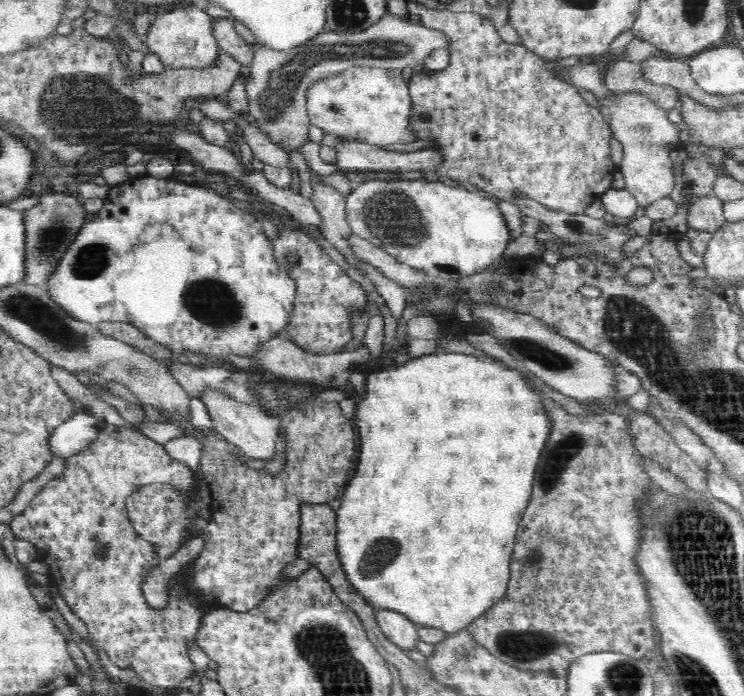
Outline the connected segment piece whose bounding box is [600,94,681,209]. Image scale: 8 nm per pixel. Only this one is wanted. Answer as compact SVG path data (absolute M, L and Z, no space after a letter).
M618 94L618 100L600 100L602 114L611 126L611 132L623 145L621 171L625 180L625 189L636 197L642 209L655 200L671 194L673 189L673 167L670 151L678 150L680 129L672 126L668 114L658 110L656 105L640 96L625 97Z

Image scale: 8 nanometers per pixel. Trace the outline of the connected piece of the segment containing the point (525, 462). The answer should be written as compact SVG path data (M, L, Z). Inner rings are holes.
M453 352L403 361L384 372L368 372L365 384L366 396L358 404L356 417L352 420L360 440L358 464L355 474L349 478L340 494L340 506L335 511L337 557L341 569L354 594L375 612L396 613L420 629L439 630L448 637L455 637L456 634L467 632L472 622L484 617L488 610L492 610L506 596L519 522L530 498L539 454L549 433L548 419L540 407L540 395L526 384L520 373L508 369L492 357Z

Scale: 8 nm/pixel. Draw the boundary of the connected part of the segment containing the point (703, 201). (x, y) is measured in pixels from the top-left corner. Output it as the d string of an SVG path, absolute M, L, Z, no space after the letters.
M714 194L696 197L687 214L689 228L713 233L726 221L722 214L722 203Z

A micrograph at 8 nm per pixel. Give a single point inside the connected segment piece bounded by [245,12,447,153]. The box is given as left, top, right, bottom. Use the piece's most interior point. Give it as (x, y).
(277, 90)

